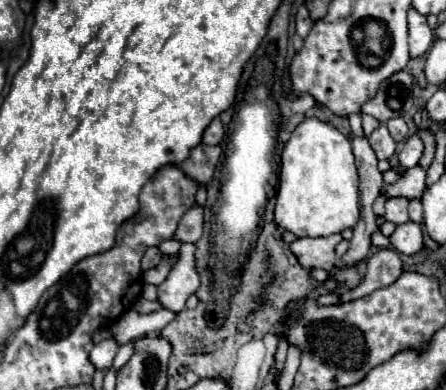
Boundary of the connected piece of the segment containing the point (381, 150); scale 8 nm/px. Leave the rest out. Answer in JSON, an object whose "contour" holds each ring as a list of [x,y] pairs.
{"contour":[[[380,124],[370,136],[368,136],[368,142],[372,146],[372,150],[376,152],[376,158],[378,160],[390,160],[396,152],[396,142],[392,140],[386,124]]]}

